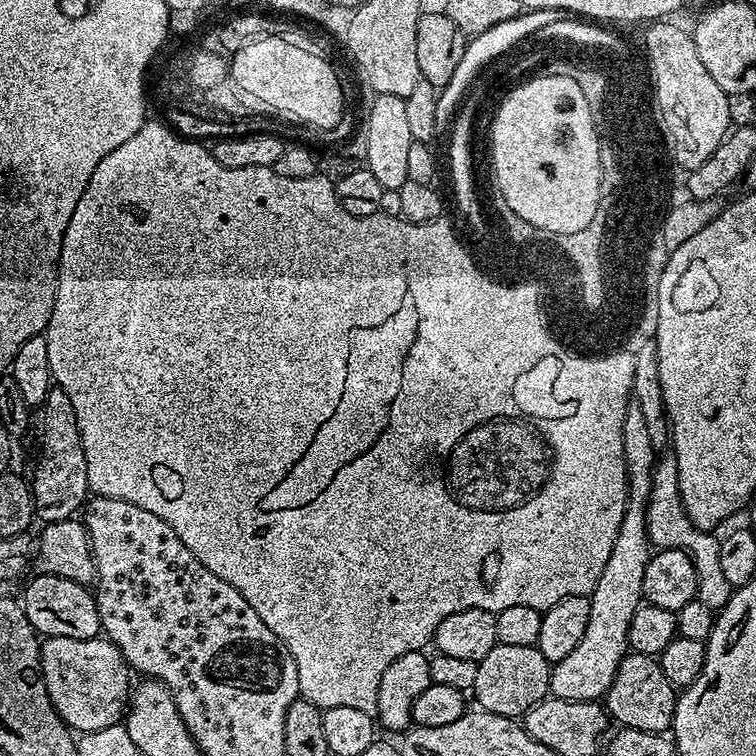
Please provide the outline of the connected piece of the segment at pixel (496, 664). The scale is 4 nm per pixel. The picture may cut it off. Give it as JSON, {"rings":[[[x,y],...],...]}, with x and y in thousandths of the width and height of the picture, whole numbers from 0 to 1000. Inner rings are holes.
{"rings":[[[657,849],[643,870],[632,874],[632,897],[623,914],[636,938],[676,950],[692,948],[709,930],[726,919],[728,874],[709,854],[669,854]]]}

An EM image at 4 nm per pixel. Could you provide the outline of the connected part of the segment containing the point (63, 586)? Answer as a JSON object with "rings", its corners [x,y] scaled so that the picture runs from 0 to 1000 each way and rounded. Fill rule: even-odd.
{"rings":[[[48,759],[48,763],[32,778],[29,803],[34,817],[42,824],[42,832],[54,843],[126,847],[134,840],[127,790],[102,767]]]}

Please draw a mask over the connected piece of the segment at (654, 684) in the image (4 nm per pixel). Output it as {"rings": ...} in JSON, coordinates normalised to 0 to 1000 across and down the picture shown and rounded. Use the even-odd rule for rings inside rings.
{"rings":[[[832,861],[817,881],[810,906],[803,913],[802,940],[816,959],[878,971],[889,962],[896,925],[896,911],[884,901],[872,877],[861,868]]]}

